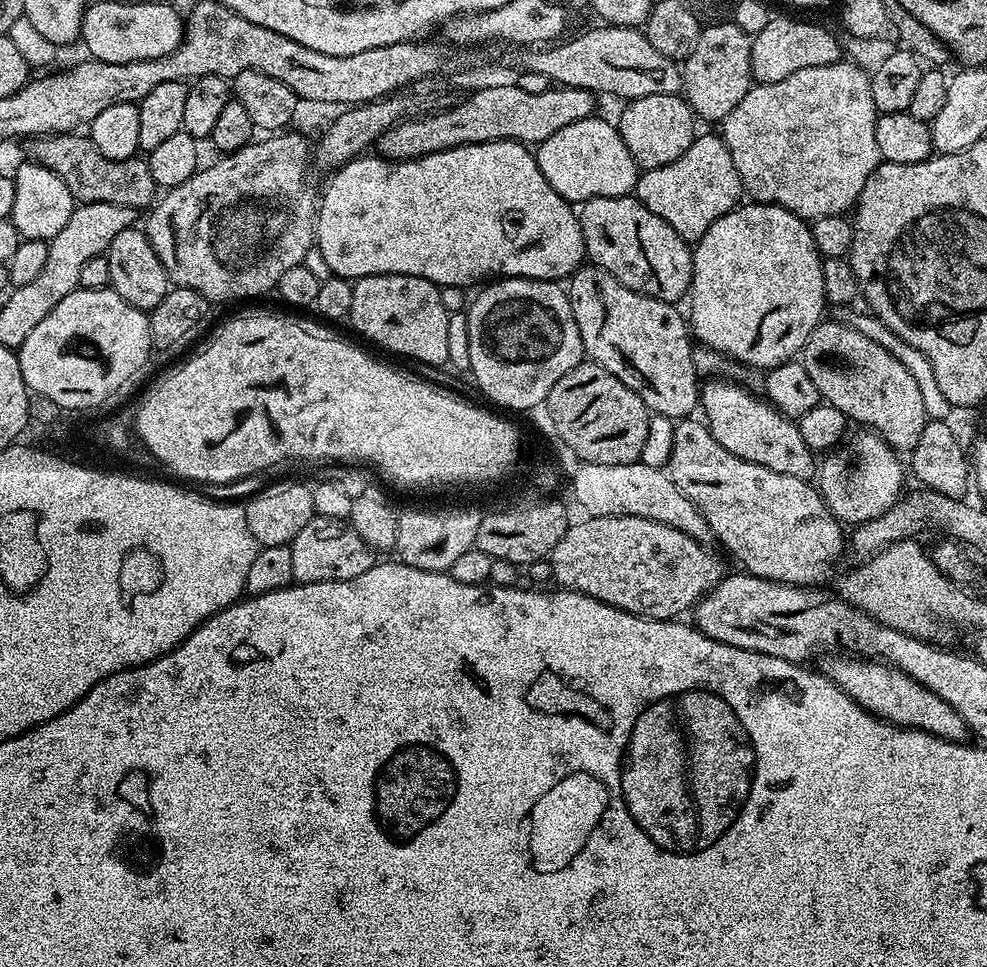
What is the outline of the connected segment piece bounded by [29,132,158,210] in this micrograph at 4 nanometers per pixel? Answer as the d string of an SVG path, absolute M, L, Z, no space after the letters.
M82 132L49 134L37 137L29 144L31 144L31 156L29 157L35 163L46 166L47 169L58 174L70 190L73 201L77 203L110 202L114 205L144 210L157 197L156 183L143 157L135 156L122 160L107 159L98 152L91 137Z

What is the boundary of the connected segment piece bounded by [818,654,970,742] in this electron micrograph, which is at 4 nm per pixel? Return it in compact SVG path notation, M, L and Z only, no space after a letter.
M828 654L820 662L818 668L822 675L837 684L860 708L865 708L873 716L895 724L897 728L915 728L917 732L929 732L939 740L964 742L969 739L968 724L949 704L942 702L938 694L926 690L926 686L914 682L914 678L905 672L899 672L892 665L857 658L852 654Z

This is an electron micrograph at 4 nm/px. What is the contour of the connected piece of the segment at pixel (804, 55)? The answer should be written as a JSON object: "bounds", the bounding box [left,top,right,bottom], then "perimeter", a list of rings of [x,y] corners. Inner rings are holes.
{"bounds":[752,14,841,84],"perimeter":[[[776,14],[770,22],[766,22],[765,28],[752,37],[752,78],[756,84],[782,82],[782,78],[790,78],[790,74],[798,74],[798,70],[806,66],[834,64],[841,56],[839,39],[835,35],[832,37],[822,25],[807,24],[804,20],[791,20],[788,16]]]}

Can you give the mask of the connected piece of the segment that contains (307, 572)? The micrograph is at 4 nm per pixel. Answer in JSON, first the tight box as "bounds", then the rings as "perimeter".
{"bounds":[288,515,378,584],"perimeter":[[[313,515],[312,520],[298,530],[288,549],[294,570],[292,578],[298,584],[358,578],[358,574],[366,574],[378,560],[377,553],[352,529],[351,523],[318,515]]]}

